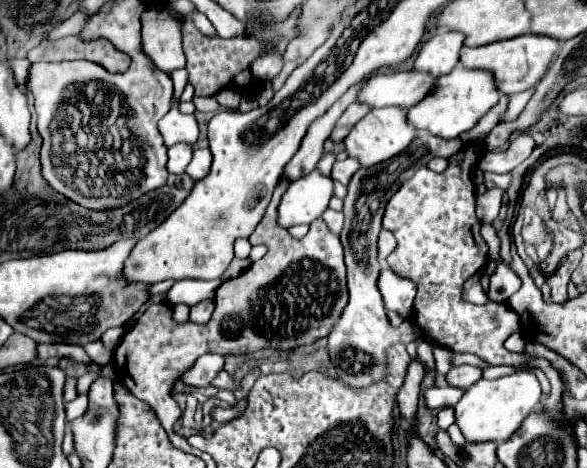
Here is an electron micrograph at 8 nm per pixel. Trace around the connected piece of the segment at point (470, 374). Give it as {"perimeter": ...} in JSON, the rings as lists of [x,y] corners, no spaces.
{"perimeter":[[[461,365],[461,367],[453,367],[449,373],[447,373],[447,383],[453,385],[453,387],[471,387],[477,379],[481,379],[483,371],[477,369],[477,367],[471,367],[471,365]]]}

